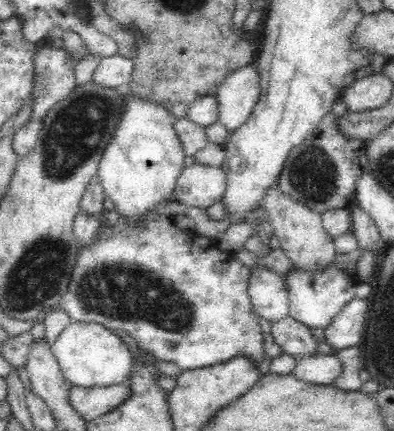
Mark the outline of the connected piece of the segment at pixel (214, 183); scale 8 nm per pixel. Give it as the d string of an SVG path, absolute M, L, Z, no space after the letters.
M194 163L178 176L173 195L184 205L207 208L223 199L226 186L222 168Z

